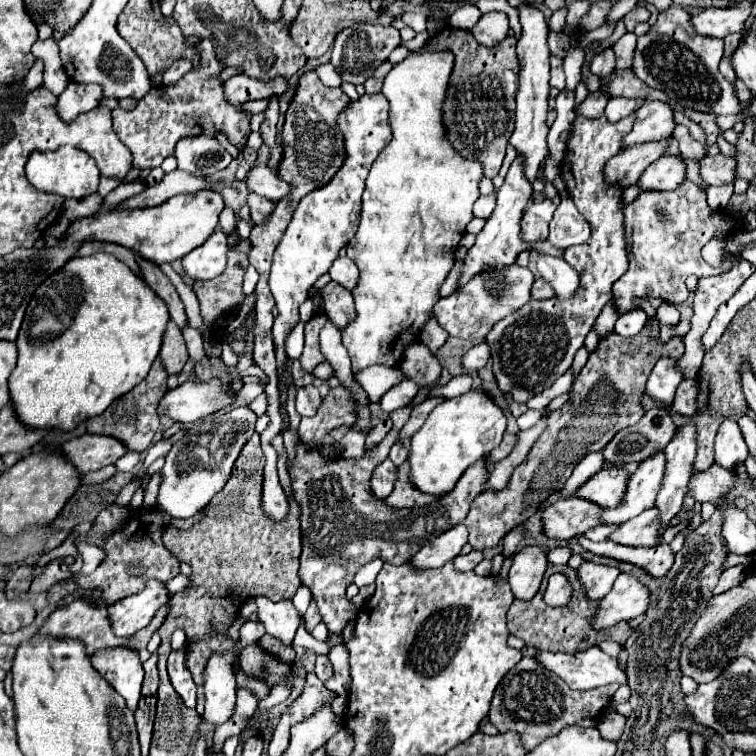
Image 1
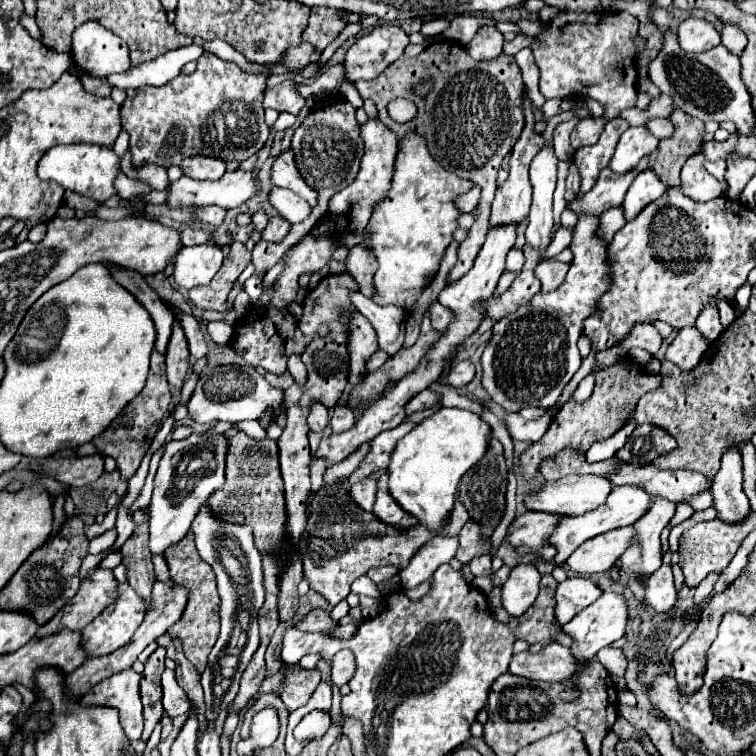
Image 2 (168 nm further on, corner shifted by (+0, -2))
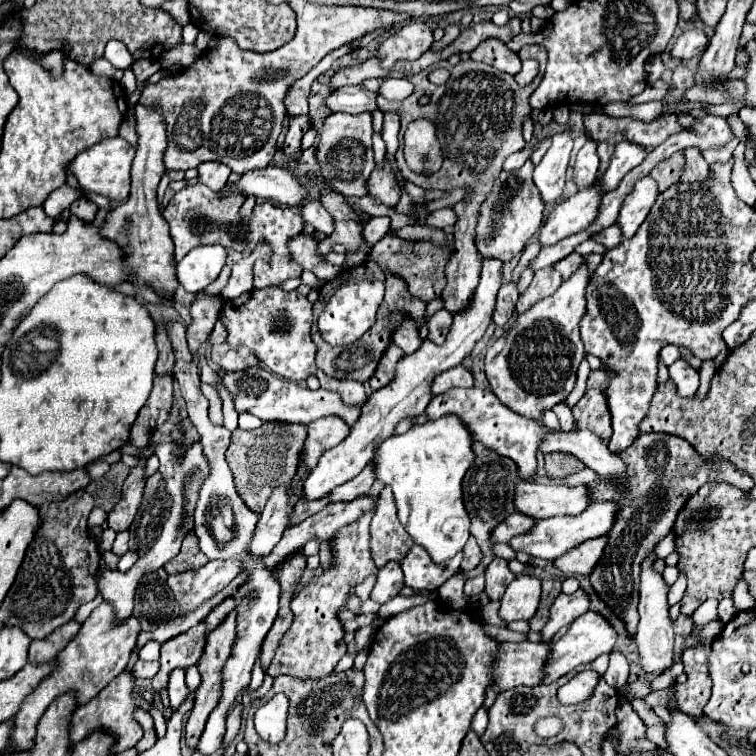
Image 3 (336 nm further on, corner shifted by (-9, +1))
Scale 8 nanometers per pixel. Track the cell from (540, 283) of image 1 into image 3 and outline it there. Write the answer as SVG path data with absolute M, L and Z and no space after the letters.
M573 252L573 254L569 254L567 258L563 258L561 262L557 262L557 264L555 264L555 270L559 270L559 272L563 274L563 280L567 280L567 278L571 278L571 274L573 274L583 262L585 262L585 258L583 258L581 254Z

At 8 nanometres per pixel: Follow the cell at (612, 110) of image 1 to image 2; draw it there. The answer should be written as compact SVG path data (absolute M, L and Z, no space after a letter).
M564 11L560 13L554 21L548 23L546 31L542 35L538 35L536 39L540 43L530 43L530 37L522 37L516 35L514 41L504 43L504 54L514 56L522 47L530 47L534 51L536 57L536 65L540 69L540 91L546 99L556 97L556 99L564 99L564 97L592 97L598 103L602 103L602 107L606 109L608 115L616 115L622 113L628 107L636 105L636 67L634 67L634 43L632 37L638 33L640 21L626 13L626 11L616 11L616 13L572 13L572 11Z

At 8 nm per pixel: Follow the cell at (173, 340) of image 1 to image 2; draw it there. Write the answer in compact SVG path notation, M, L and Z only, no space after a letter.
M174 321L170 343L166 349L166 373L168 373L170 385L182 387L186 373L188 373L188 357L190 357L190 353L188 353L184 331L182 331L180 323Z

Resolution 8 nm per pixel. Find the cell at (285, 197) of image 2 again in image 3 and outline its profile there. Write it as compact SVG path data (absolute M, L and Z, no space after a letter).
M311 202L311 204L307 204L307 206L303 208L301 216L303 216L303 220L309 222L315 230L323 232L325 236L331 236L331 232L333 232L333 218L331 218L331 214L323 208L321 202Z

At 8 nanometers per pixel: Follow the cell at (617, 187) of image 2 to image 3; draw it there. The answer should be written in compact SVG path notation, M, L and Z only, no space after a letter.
M591 186L555 204L545 220L545 226L541 226L539 230L539 244L553 246L567 236L585 230L597 218L599 212L597 206L601 198L603 198L603 190L599 186Z

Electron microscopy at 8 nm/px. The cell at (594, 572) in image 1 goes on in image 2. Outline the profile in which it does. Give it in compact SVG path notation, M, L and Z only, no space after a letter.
M568 577L556 591L556 617L566 625L574 615L592 605L602 595L602 589L588 577Z

